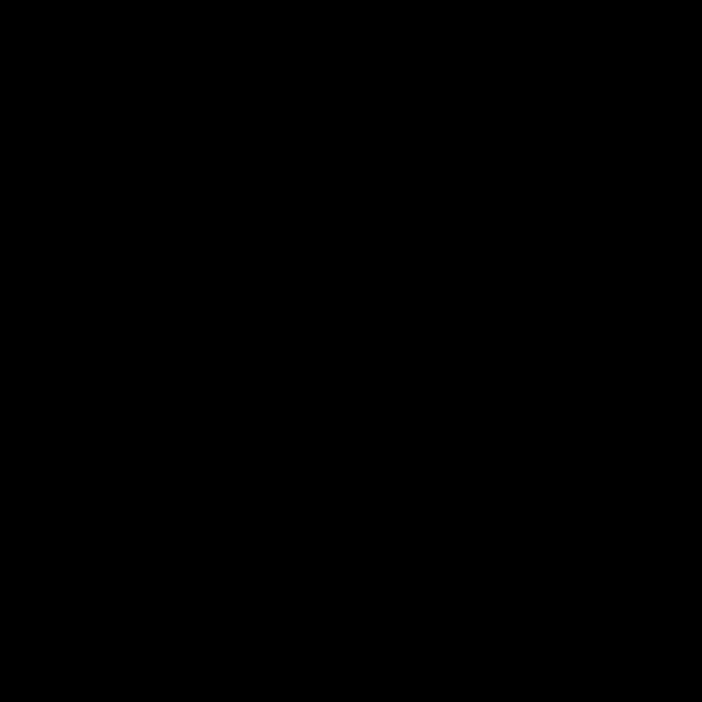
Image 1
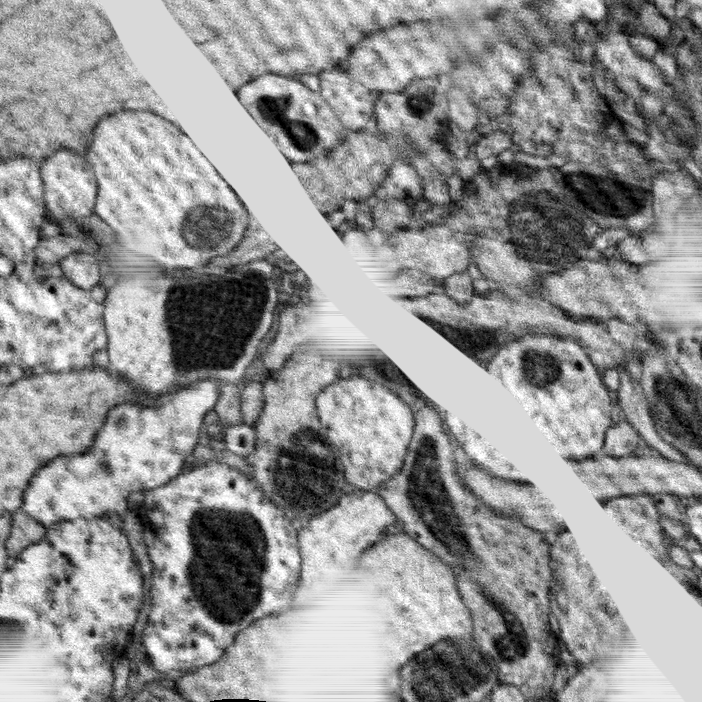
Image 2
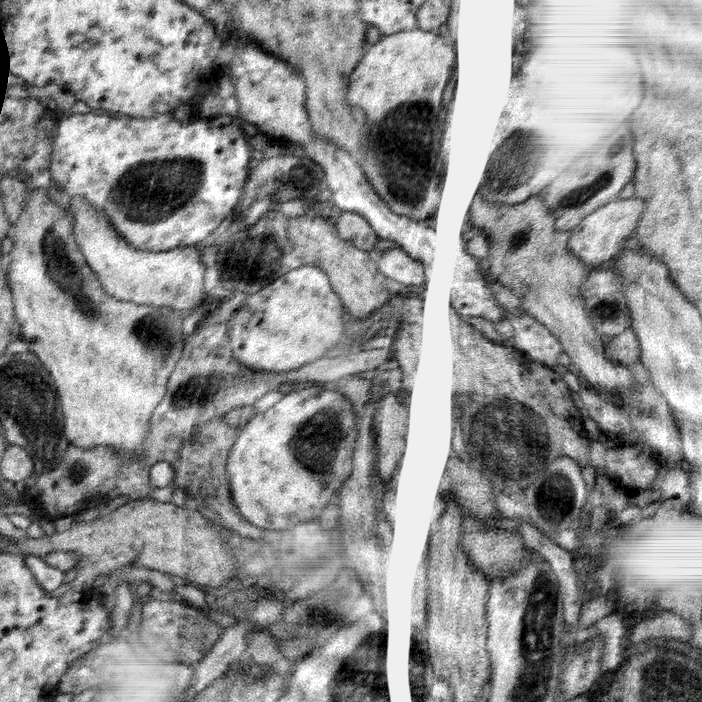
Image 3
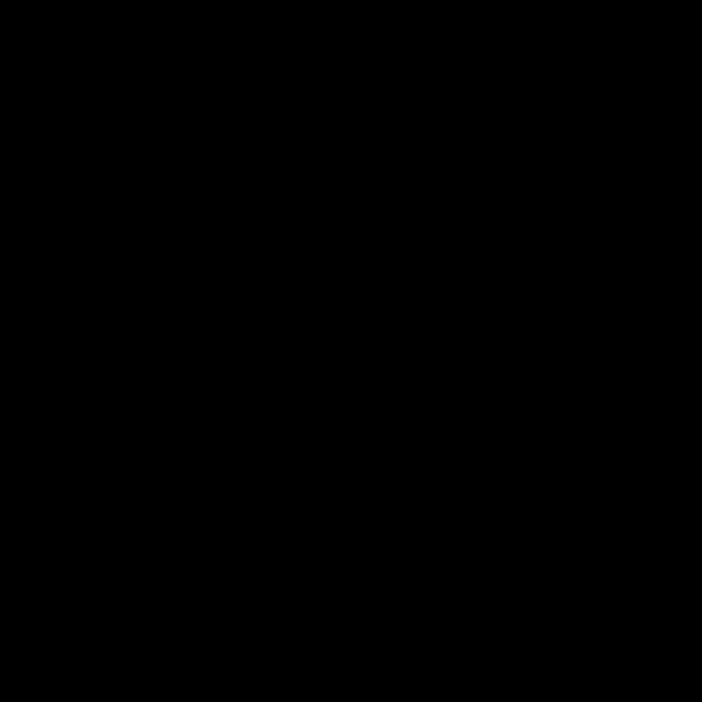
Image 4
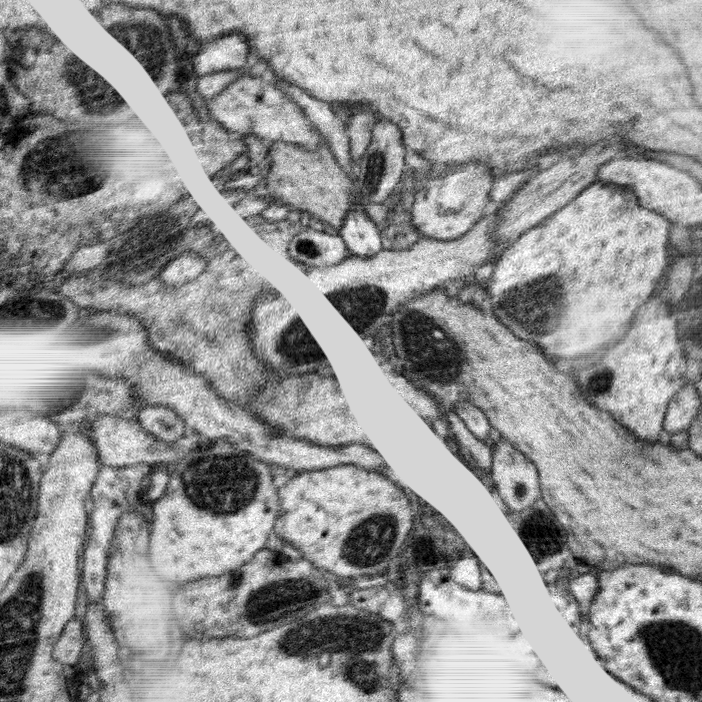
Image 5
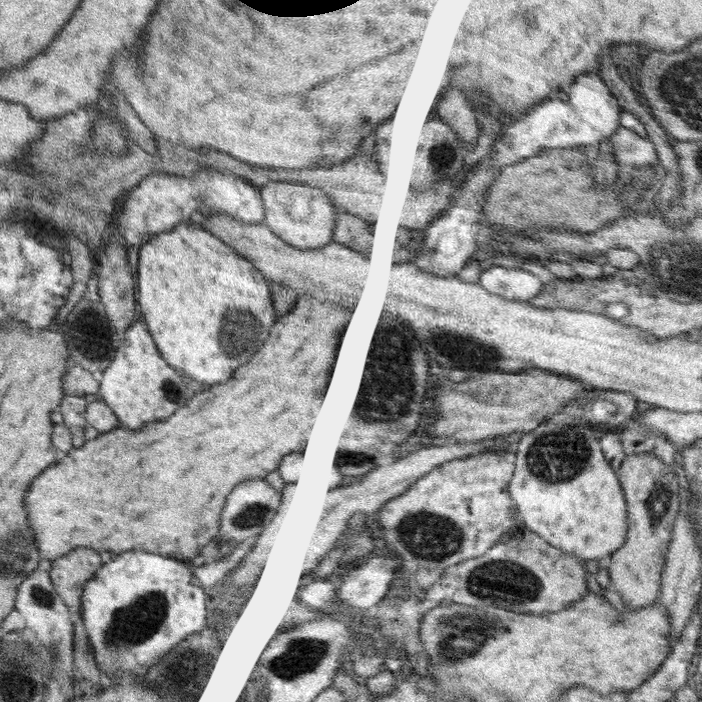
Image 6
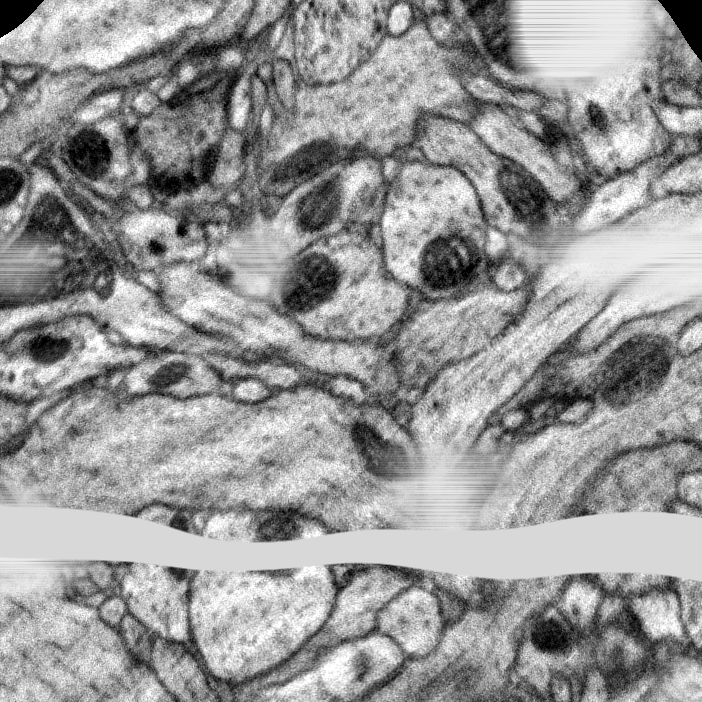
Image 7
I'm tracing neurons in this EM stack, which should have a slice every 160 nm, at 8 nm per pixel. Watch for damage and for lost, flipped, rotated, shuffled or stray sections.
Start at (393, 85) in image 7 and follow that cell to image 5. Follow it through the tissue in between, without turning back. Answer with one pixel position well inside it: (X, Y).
(322, 677)

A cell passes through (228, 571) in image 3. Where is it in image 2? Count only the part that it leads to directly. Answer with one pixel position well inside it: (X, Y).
(589, 596)

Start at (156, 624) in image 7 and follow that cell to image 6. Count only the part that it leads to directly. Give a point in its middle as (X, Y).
(139, 387)

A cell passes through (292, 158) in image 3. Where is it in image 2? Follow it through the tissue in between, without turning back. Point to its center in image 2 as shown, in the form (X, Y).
(229, 406)

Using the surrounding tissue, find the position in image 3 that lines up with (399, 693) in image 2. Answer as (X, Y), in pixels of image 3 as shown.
(11, 360)

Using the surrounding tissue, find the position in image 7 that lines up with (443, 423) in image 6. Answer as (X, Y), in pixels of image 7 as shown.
(364, 375)

